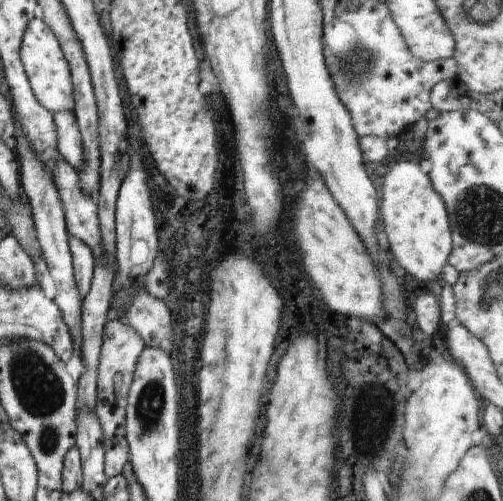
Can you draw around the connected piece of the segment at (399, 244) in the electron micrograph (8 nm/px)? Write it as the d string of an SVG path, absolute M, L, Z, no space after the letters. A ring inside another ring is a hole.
M407 161L398 162L389 167L382 184L382 228L386 232L388 254L396 258L396 262L418 280L436 280L443 273L453 249L449 216L442 197L434 190L430 177L420 170L419 164Z

